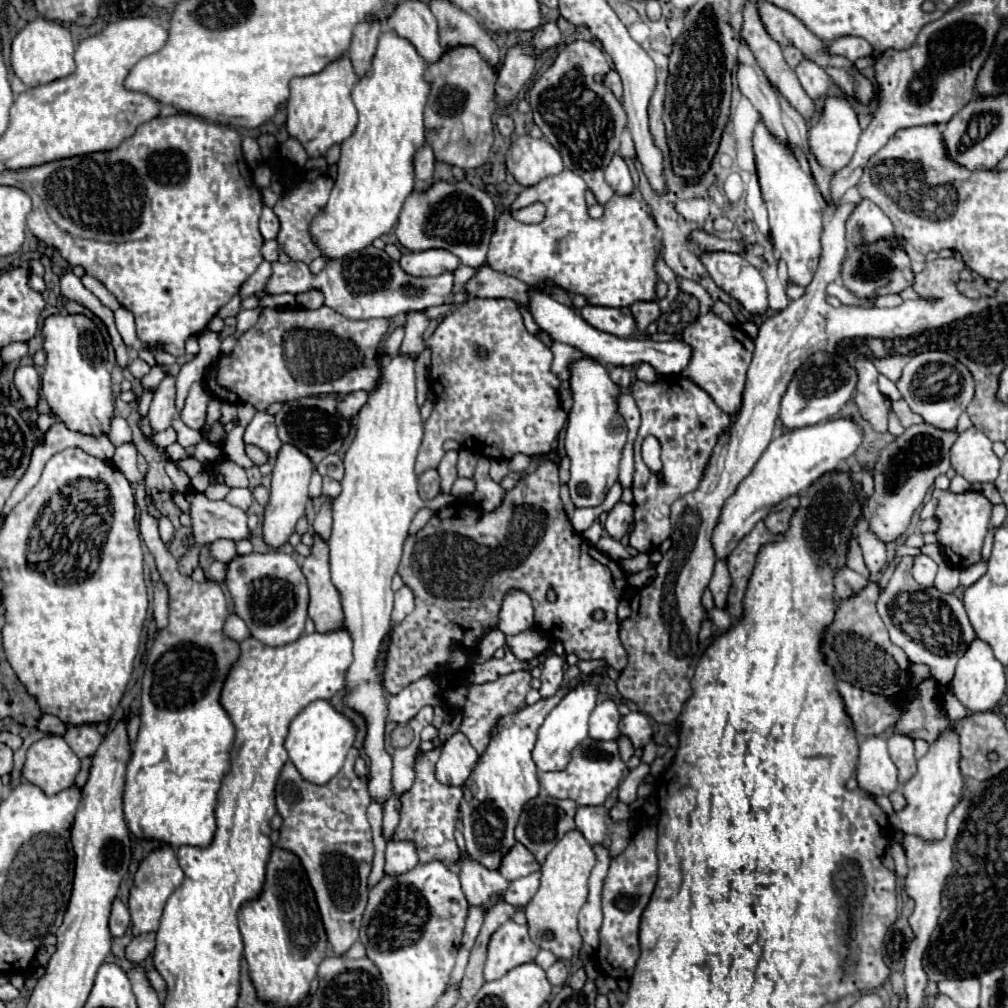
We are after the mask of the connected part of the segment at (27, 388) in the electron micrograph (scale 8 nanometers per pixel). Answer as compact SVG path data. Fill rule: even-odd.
M20 365L14 371L14 383L20 391L26 407L36 407L38 391L40 391L40 375L34 365Z

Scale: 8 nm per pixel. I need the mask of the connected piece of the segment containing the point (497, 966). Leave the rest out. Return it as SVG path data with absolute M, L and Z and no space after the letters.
M512 919L500 925L488 943L488 959L484 965L484 979L496 981L510 969L536 959L540 947L528 937L528 927L518 925Z

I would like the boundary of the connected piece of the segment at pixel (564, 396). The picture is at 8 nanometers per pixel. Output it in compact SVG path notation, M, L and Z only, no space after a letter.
M562 381L559 388L559 398L562 408L568 413L573 405L569 381Z

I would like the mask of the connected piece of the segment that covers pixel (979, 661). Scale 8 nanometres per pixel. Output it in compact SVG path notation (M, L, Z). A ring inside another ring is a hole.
M976 637L972 641L972 645L968 647L968 651L958 659L956 673L952 679L952 691L958 697L958 701L964 707L968 707L972 713L988 711L988 709L996 707L998 701L1004 697L1004 691L1006 691L1004 665L994 657L992 647L988 647L988 643L984 643L982 639Z

